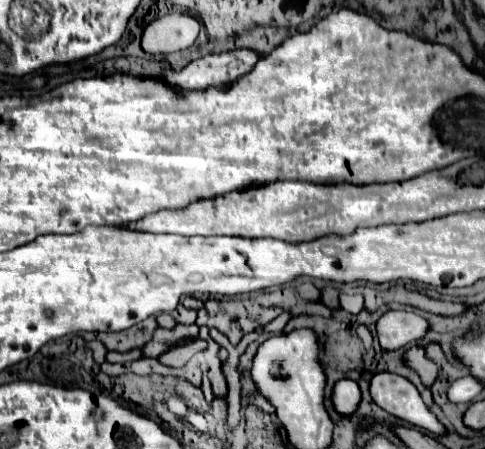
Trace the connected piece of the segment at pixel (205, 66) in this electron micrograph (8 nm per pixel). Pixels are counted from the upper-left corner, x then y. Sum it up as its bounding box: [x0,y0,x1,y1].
[164,50,258,90]

